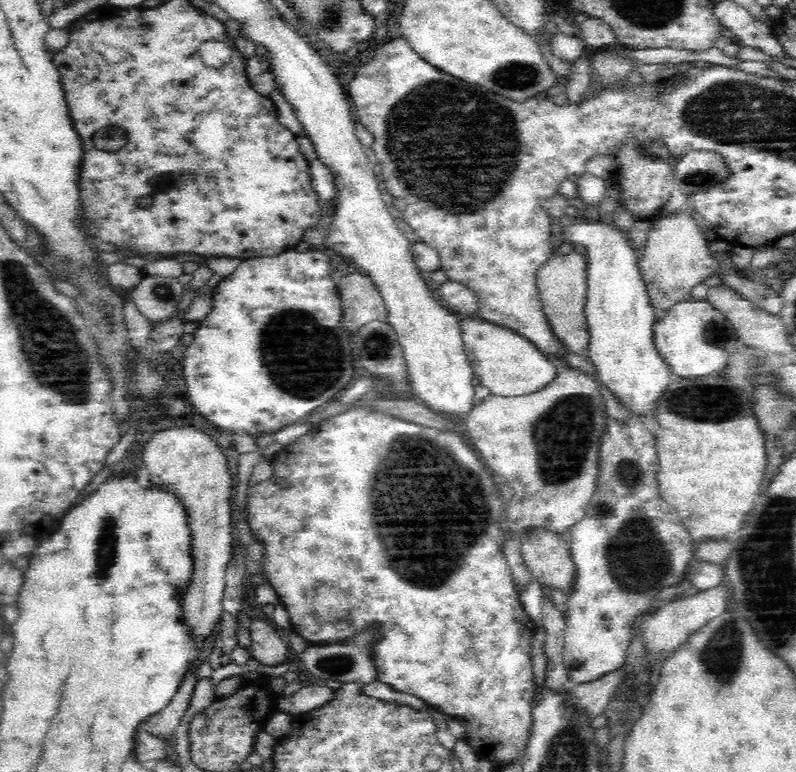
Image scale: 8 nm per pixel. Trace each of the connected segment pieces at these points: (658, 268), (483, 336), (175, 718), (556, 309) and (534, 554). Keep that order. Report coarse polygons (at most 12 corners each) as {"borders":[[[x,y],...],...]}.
{"borders":[[[688,212],[651,219],[639,265],[658,315],[720,277]],[[461,317],[474,377],[506,397],[542,390],[558,368],[516,331]],[[197,666],[188,670],[175,697],[141,728],[172,739],[197,682]],[[556,254],[537,270],[552,331],[585,355],[585,255]],[[534,529],[521,538],[540,586],[572,594],[576,565],[565,536]]]}

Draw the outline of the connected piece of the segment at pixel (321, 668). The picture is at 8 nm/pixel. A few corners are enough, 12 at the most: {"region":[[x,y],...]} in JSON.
{"region":[[370,634],[309,644],[300,662],[319,680],[377,681]]}

